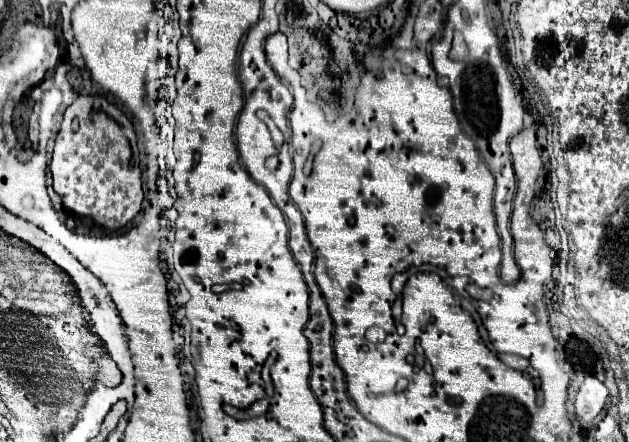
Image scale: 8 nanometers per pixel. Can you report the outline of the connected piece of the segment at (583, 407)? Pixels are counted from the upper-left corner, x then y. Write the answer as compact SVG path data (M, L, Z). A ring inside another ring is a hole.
M593 375L585 377L577 397L575 397L575 413L583 421L593 421L605 407L609 397L607 387Z

